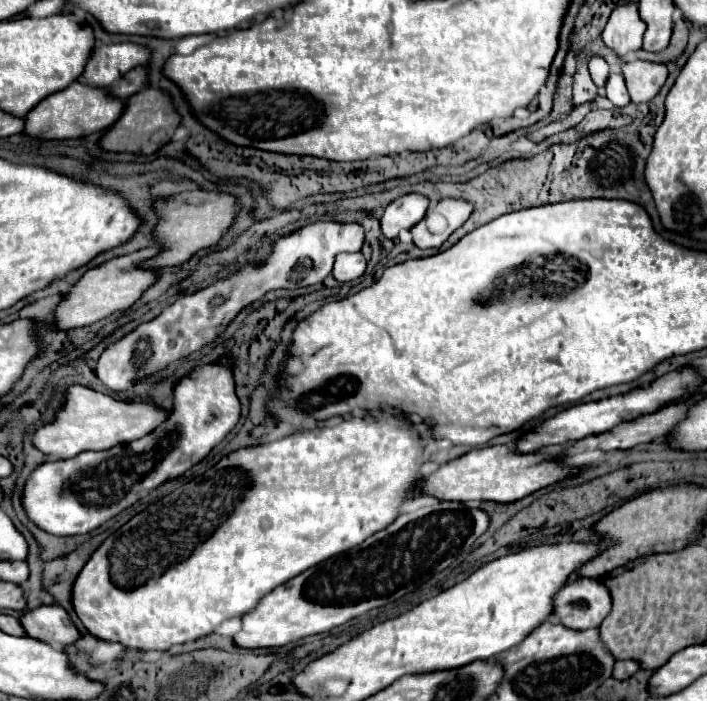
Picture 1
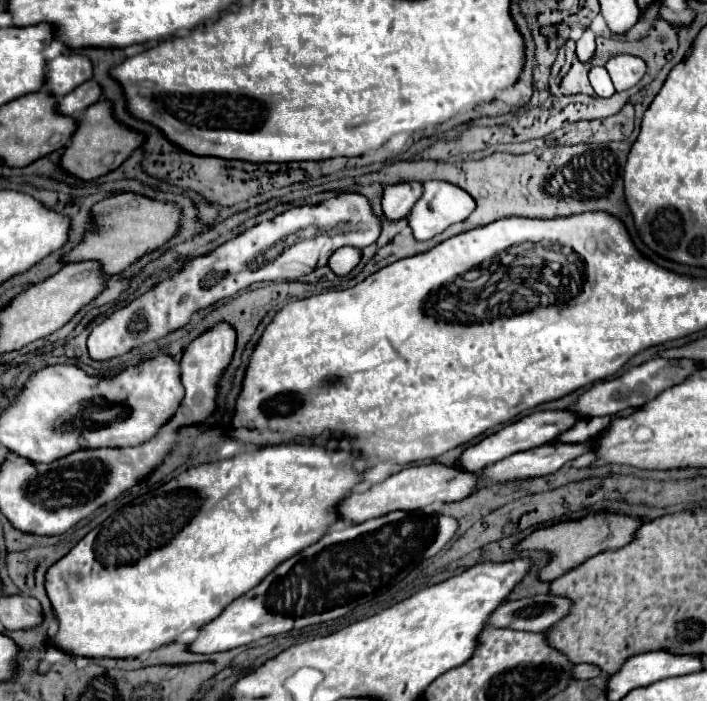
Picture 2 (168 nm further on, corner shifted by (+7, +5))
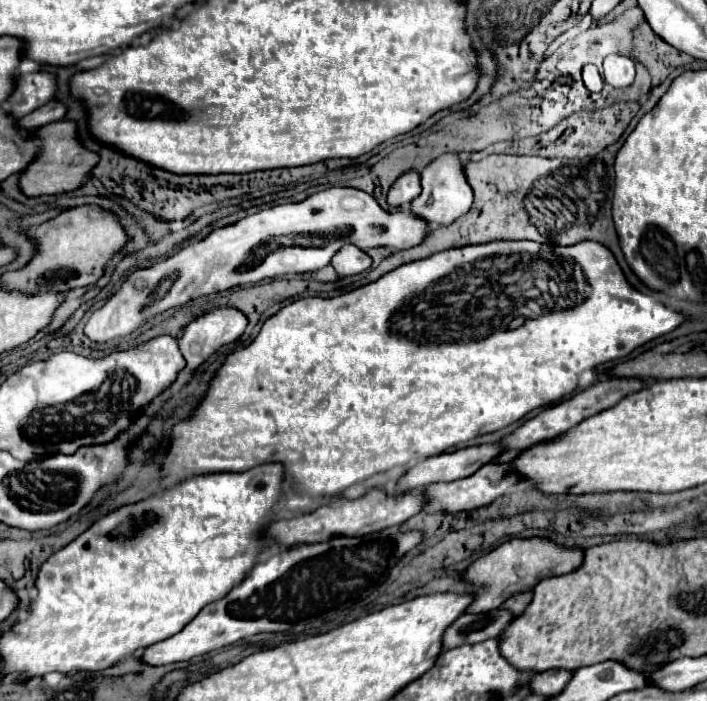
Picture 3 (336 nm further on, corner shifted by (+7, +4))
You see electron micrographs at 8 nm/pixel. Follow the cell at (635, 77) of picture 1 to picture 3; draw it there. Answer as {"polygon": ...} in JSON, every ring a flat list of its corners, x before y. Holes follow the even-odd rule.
{"polygon":[[610,54,604,58,604,82,614,88,626,88,634,82,634,62,626,56]]}

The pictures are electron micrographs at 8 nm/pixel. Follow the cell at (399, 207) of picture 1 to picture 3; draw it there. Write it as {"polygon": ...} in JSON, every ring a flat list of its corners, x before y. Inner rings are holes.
{"polygon":[[408,172,398,182,394,182,388,190,388,204,392,208,406,208,414,198,420,194,420,174,418,172]]}

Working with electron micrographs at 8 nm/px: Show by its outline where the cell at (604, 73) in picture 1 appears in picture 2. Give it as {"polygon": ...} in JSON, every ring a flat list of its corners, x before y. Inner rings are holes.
{"polygon":[[586,27,582,37,576,41,576,55,578,55,580,61,588,63,592,59,592,55,594,55,594,49,596,49,596,45,594,45,594,31,590,27]]}

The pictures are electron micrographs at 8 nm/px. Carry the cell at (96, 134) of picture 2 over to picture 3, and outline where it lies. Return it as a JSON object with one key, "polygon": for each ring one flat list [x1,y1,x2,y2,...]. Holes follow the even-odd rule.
{"polygon":[[74,120,52,122,36,130,34,136,42,140,42,150,36,156,36,160,26,168,26,172,20,176,20,188,28,196,72,192,90,178,90,170,94,170,98,154,86,150,86,146,78,140,78,128]]}

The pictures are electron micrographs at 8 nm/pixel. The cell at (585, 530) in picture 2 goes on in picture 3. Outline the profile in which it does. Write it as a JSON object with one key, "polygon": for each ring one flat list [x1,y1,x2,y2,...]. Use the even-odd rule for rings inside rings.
{"polygon":[[512,538,498,548,494,548,490,554,478,558,470,568,464,572,466,584,470,584,470,590,478,592,478,598,472,602,468,612,480,614,498,608,504,600,508,600,514,594,530,592,534,586,550,576,560,576,566,572,574,572,584,562,584,550,582,548,564,548,554,544,548,538]]}

